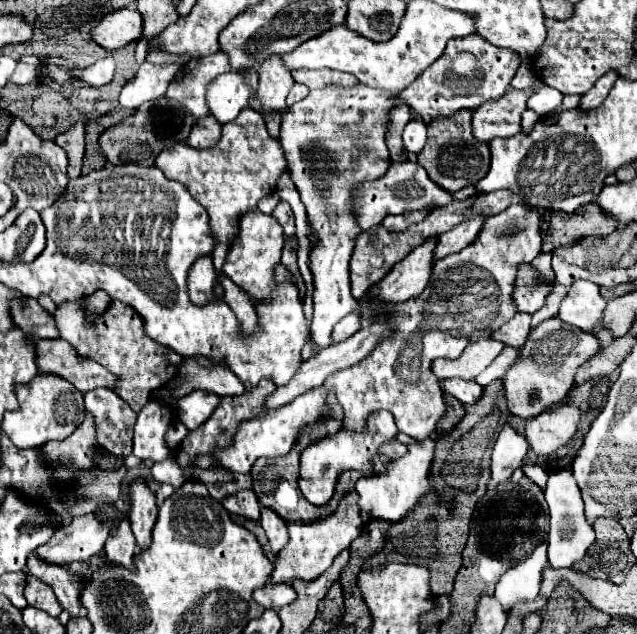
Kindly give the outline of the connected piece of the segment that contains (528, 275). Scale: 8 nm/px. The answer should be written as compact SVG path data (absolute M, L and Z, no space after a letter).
M523 264L519 268L519 286L515 288L515 302L519 310L529 314L537 312L543 306L545 296L549 292L551 292L551 286L541 282L537 274L529 268L529 264Z

